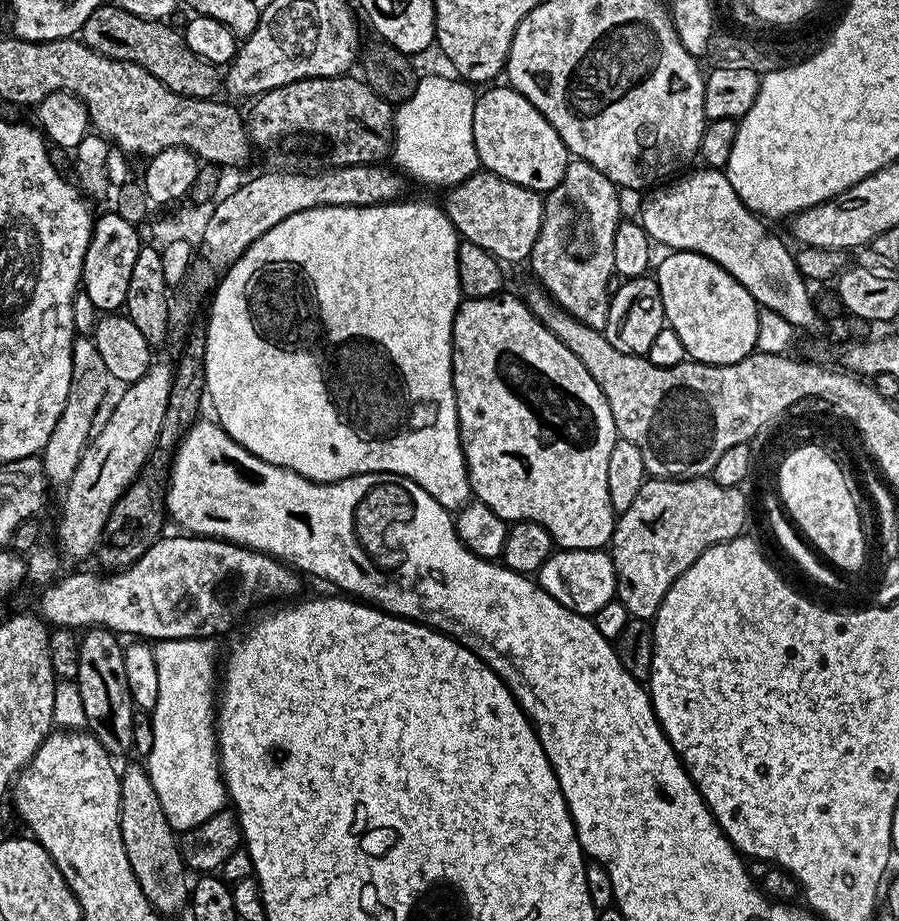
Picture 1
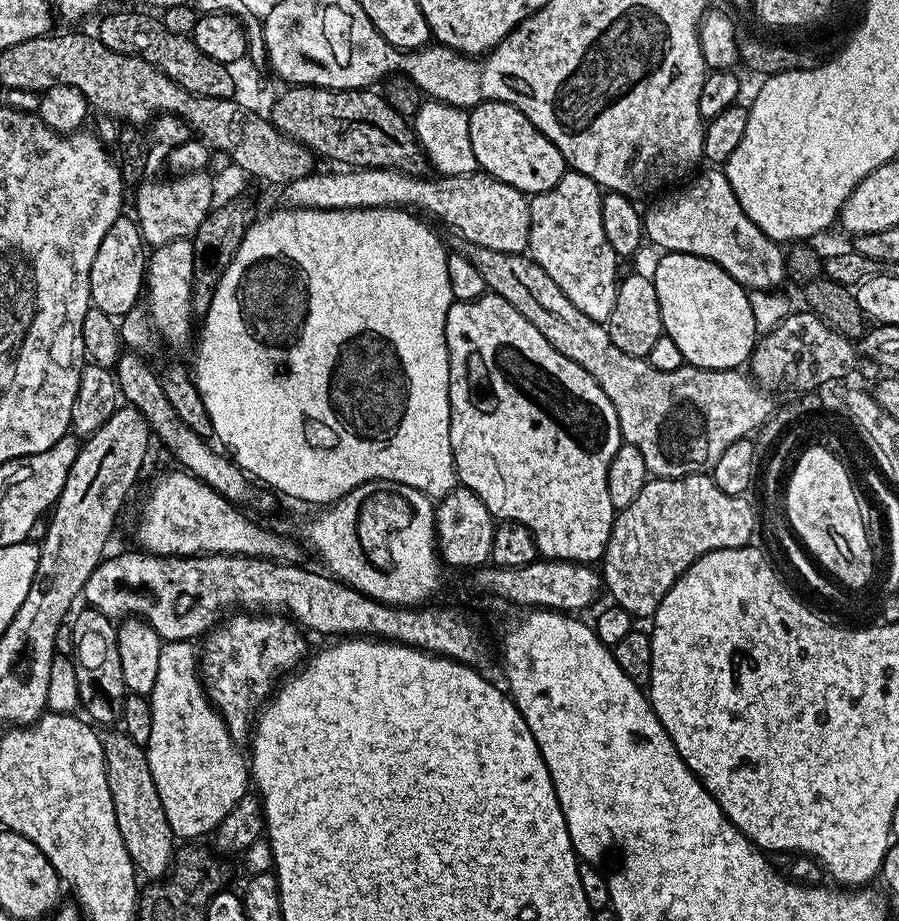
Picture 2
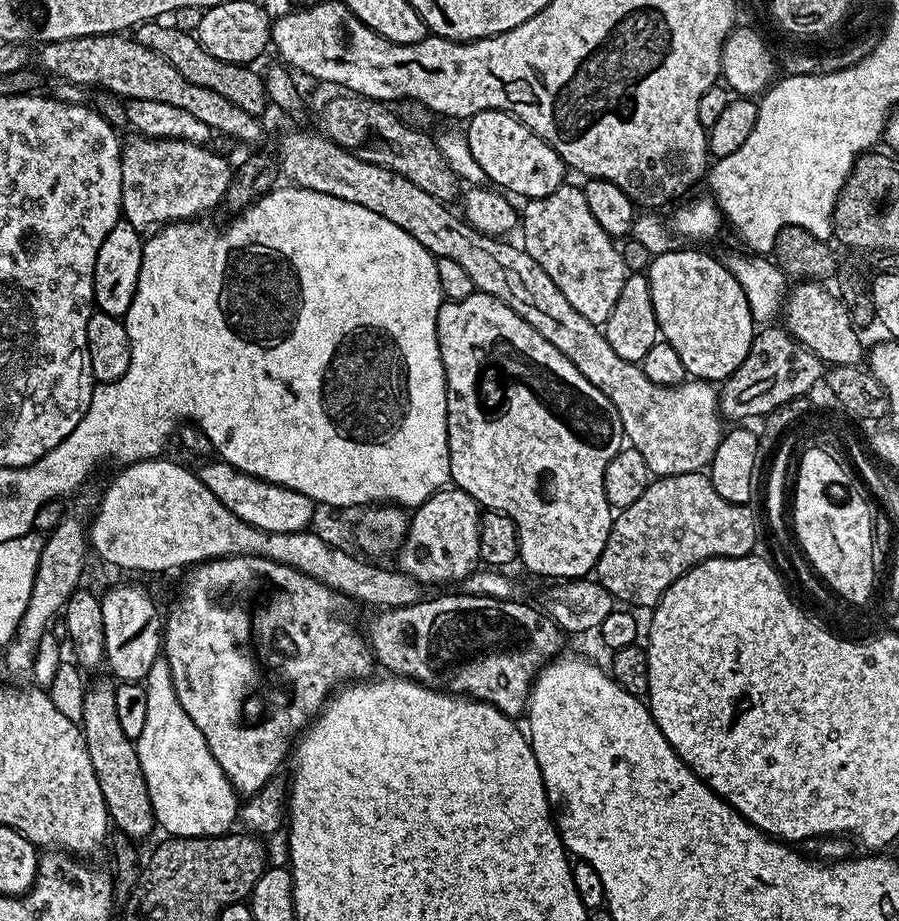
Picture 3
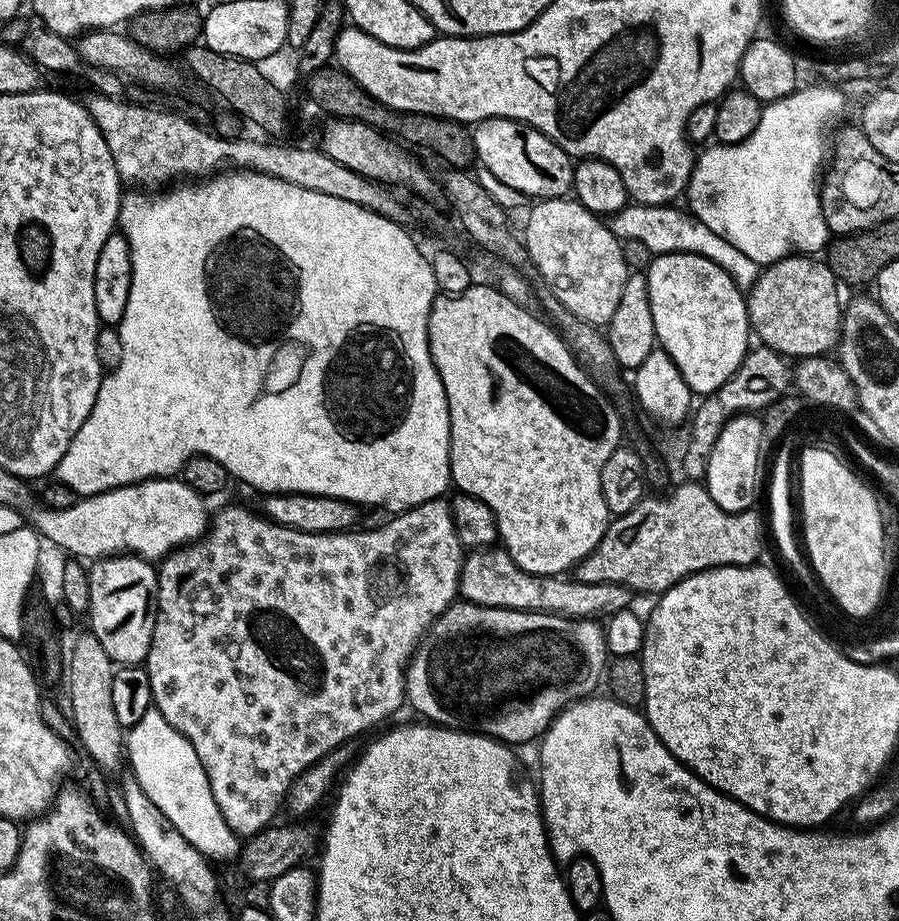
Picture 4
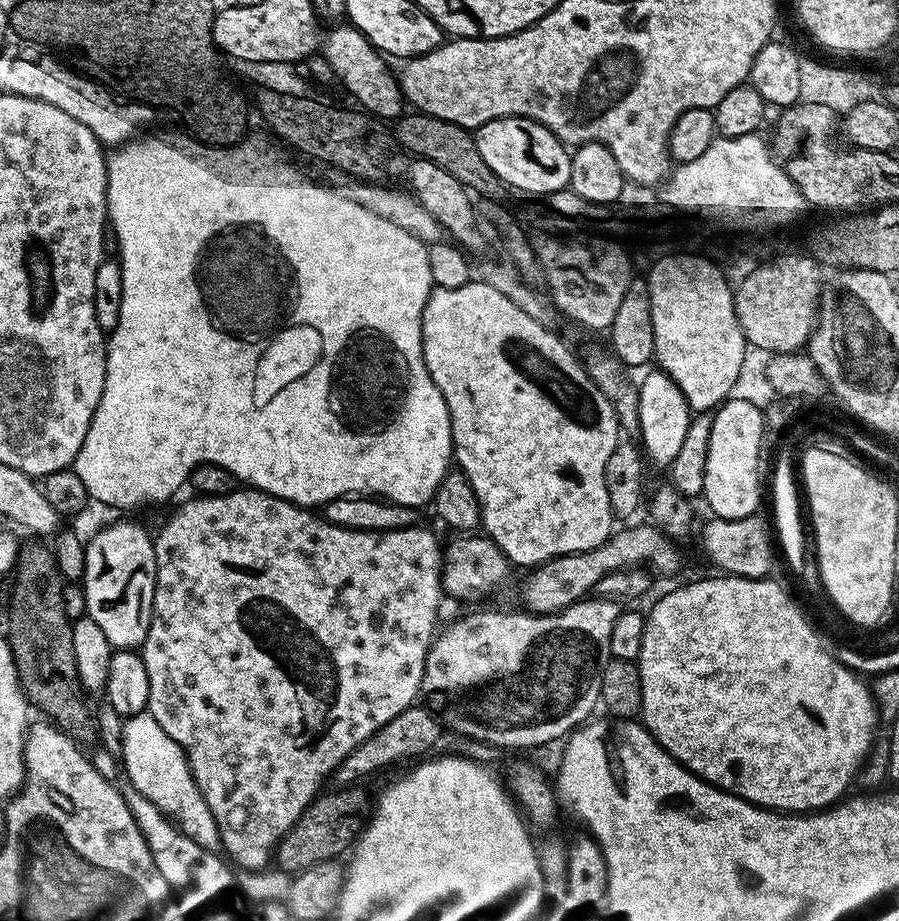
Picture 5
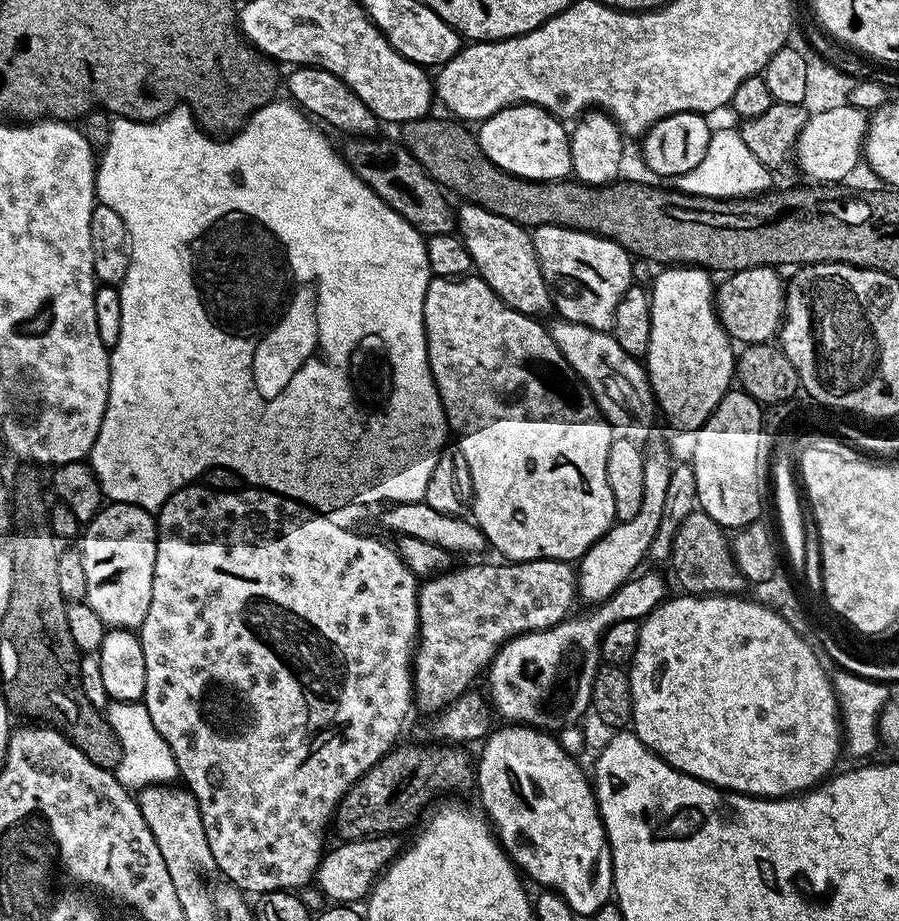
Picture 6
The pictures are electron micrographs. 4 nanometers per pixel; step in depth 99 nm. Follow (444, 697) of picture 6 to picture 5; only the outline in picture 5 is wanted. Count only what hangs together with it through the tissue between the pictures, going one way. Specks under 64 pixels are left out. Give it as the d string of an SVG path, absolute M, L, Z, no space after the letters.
M651 523L636 524L633 528L613 531L604 543L589 552L574 556L556 556L546 564L533 567L520 588L523 607L533 614L561 612L576 601L585 599L608 572L623 568L647 566L653 573L676 572L680 568L680 552L677 541L667 537Z

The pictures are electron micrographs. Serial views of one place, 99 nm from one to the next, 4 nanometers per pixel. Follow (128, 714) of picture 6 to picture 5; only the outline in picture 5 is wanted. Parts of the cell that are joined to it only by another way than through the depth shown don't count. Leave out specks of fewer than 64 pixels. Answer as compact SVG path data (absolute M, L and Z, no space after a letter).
M147 714L127 717L124 723L124 737L122 750L124 756L124 776L133 784L135 790L145 796L161 809L164 815L171 818L177 828L193 839L198 846L216 850L221 847L218 826L214 822L214 814L210 814L210 806L206 806L206 798L198 790L192 777L192 771L184 751L154 722L154 718Z

